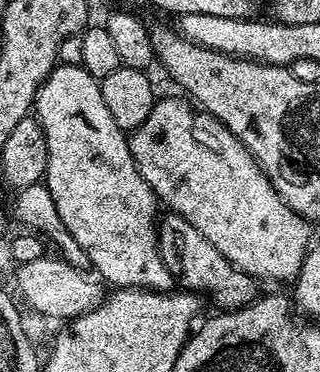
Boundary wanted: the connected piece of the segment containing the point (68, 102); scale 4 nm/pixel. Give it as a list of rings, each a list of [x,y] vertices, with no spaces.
[[[58,64],[47,75],[45,81],[37,91],[35,116],[39,124],[43,127],[43,135],[47,139],[47,167],[45,168],[43,184],[49,189],[51,197],[55,201],[55,208],[59,211],[59,217],[63,221],[63,227],[75,237],[76,242],[79,243],[80,247],[83,247],[83,251],[90,257],[90,266],[93,269],[97,268],[98,275],[96,274],[96,276],[102,282],[110,281],[110,286],[120,287],[122,289],[172,290],[175,285],[175,279],[169,274],[169,268],[163,263],[161,252],[157,246],[157,226],[159,224],[159,212],[157,213],[157,209],[159,210],[158,199],[153,194],[153,189],[147,183],[147,179],[143,179],[143,175],[139,175],[139,167],[129,150],[129,138],[126,130],[120,129],[115,123],[115,119],[111,119],[111,111],[107,111],[107,103],[103,103],[100,80],[92,77],[80,65]]]

